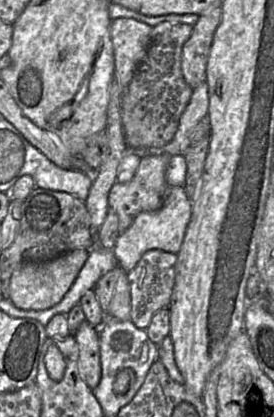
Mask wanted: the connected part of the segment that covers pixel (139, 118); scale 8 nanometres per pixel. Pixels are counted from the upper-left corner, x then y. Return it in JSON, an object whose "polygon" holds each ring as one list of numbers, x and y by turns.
{"polygon":[[171,23,152,28,146,55,122,99,122,124,128,149,163,148,173,139,194,91,185,81,181,69,182,49,192,28,188,24]]}

